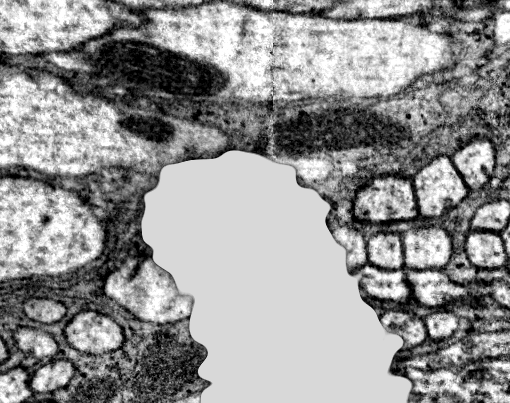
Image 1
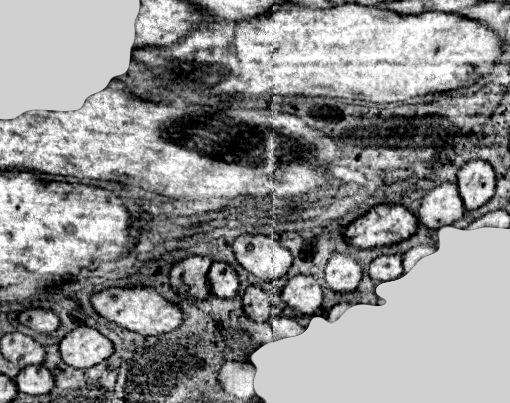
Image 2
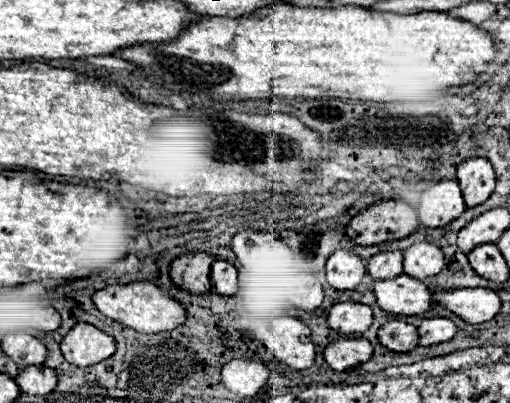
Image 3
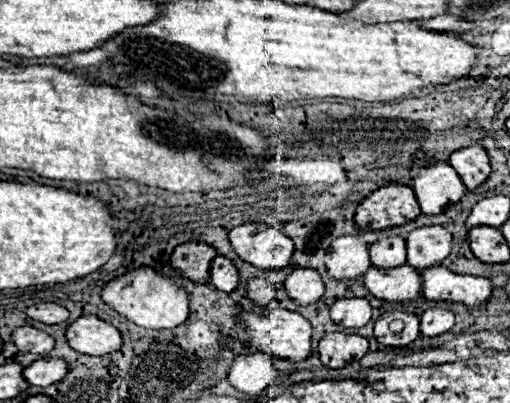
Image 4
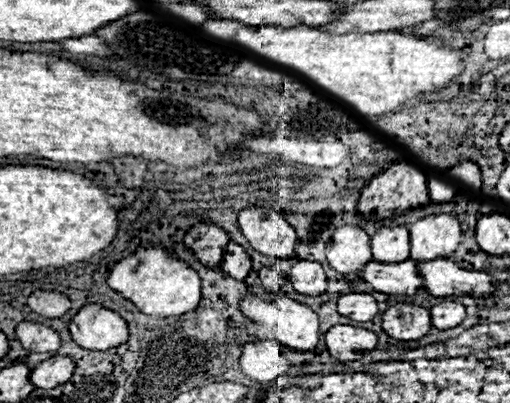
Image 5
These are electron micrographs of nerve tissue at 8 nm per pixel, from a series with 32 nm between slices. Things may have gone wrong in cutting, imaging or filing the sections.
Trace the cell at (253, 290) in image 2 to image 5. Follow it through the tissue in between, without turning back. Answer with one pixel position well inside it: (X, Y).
(273, 280)

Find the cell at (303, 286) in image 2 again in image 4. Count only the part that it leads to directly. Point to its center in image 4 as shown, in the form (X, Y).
(304, 285)

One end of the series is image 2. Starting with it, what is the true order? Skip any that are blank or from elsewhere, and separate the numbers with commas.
2, 3, 4, 5, 1

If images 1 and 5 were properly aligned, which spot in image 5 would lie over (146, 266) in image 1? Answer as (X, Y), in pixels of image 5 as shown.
(155, 252)

